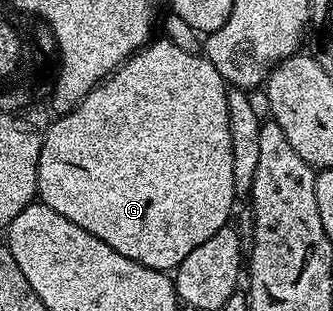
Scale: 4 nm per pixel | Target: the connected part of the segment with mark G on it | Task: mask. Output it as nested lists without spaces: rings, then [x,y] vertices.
[[[153,39],[143,45],[136,53],[132,53],[118,68],[100,84],[94,86],[90,95],[82,99],[68,113],[61,113],[44,130],[44,142],[38,159],[38,183],[36,192],[39,200],[50,206],[59,215],[65,216],[70,223],[76,223],[90,235],[106,243],[119,255],[136,260],[148,268],[163,271],[175,270],[176,266],[194,251],[201,243],[206,243],[210,235],[225,228],[229,224],[228,216],[232,213],[232,200],[238,197],[234,187],[234,159],[230,147],[230,115],[228,114],[228,90],[223,75],[200,53],[182,51],[182,47],[174,47],[167,39]]]

